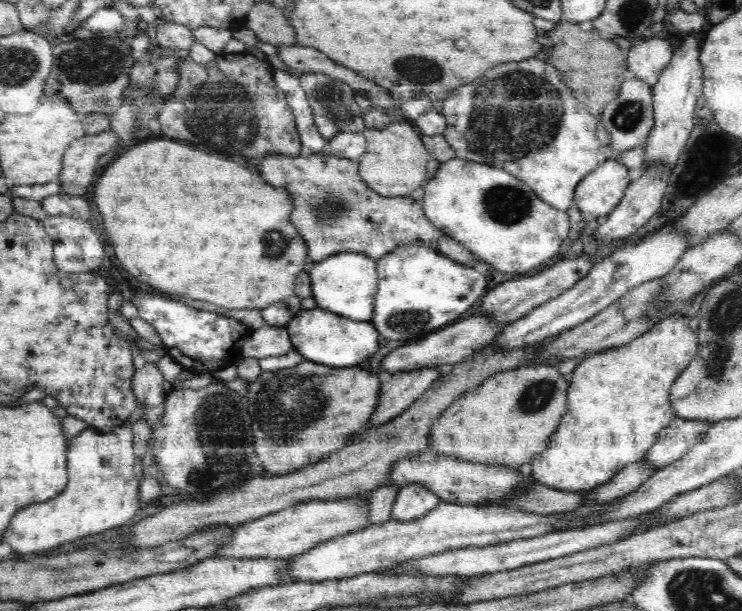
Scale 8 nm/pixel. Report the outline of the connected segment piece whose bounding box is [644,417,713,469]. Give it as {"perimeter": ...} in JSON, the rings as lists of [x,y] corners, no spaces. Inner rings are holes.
{"perimeter":[[[676,417],[666,429],[660,430],[656,443],[644,456],[645,464],[660,469],[683,458],[713,424],[708,421],[691,421]]]}

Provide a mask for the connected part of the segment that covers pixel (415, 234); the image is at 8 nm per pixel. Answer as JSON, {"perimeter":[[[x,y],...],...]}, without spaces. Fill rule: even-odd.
{"perimeter":[[[276,154],[260,162],[264,180],[284,188],[294,202],[292,222],[308,245],[308,258],[320,262],[333,254],[364,250],[377,261],[382,254],[399,245],[418,242],[462,266],[472,266],[478,257],[450,236],[443,234],[426,218],[422,205],[410,196],[384,197],[376,194],[359,175],[359,161],[338,158],[333,154],[286,156]]]}

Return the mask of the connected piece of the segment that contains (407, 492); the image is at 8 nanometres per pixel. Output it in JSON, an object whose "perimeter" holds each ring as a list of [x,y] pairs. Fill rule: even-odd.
{"perimeter":[[[411,482],[404,485],[395,500],[392,520],[411,521],[422,518],[430,510],[435,510],[442,503],[433,490],[424,487],[424,483]]]}

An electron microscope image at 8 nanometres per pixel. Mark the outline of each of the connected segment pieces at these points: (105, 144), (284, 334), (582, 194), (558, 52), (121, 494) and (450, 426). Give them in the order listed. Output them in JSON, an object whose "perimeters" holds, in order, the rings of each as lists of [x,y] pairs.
{"perimeters":[[[[112,129],[91,135],[84,135],[71,142],[64,153],[62,160],[62,172],[58,181],[62,181],[62,192],[67,195],[84,195],[88,186],[94,182],[94,168],[96,162],[110,152],[116,142],[119,142],[118,134]]],[[[264,326],[250,334],[243,343],[243,356],[263,359],[273,356],[282,356],[293,350],[290,333],[286,326]]],[[[608,158],[578,183],[574,206],[594,216],[610,214],[622,200],[630,183],[628,167]]],[[[559,22],[548,36],[554,40],[554,48],[550,50],[552,54],[546,62],[558,68],[562,82],[586,106],[586,110],[590,110],[590,114],[603,114],[609,102],[619,96],[622,84],[630,76],[626,66],[626,54],[611,38],[595,31],[583,32],[578,23]]],[[[137,405],[136,410],[122,426],[111,434],[101,434],[93,429],[84,430],[77,438],[68,441],[67,473],[69,481],[58,498],[48,502],[32,504],[18,514],[14,514],[2,542],[10,544],[14,552],[38,555],[62,544],[86,538],[93,534],[100,534],[110,528],[122,526],[130,522],[140,507],[141,485],[134,479],[134,464],[136,452],[134,449],[134,434],[131,424],[136,419],[144,419],[146,409]]],[[[554,365],[522,366],[493,374],[490,378],[486,378],[486,380],[482,382],[482,386],[478,386],[476,390],[464,394],[462,398],[458,398],[456,402],[448,406],[442,413],[442,416],[434,422],[433,426],[430,426],[432,427],[432,431],[429,437],[429,449],[447,458],[458,459],[463,462],[472,462],[473,464],[483,464],[483,466],[506,466],[507,468],[514,468],[515,470],[525,467],[528,468],[533,458],[538,453],[542,453],[545,450],[550,436],[558,429],[562,418],[564,418],[564,414],[566,414],[567,390],[570,386],[568,382],[569,378],[560,374],[560,371],[558,371]]]]}

